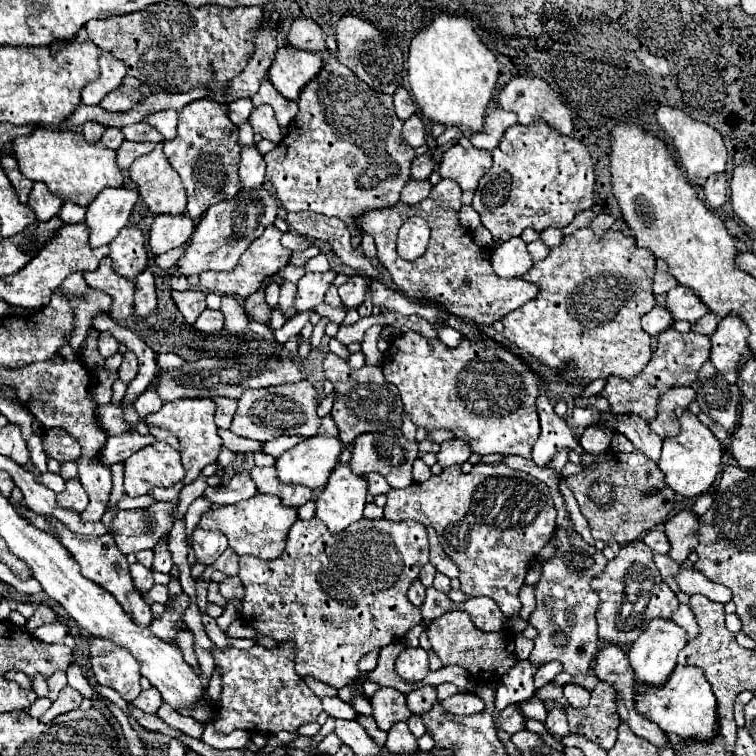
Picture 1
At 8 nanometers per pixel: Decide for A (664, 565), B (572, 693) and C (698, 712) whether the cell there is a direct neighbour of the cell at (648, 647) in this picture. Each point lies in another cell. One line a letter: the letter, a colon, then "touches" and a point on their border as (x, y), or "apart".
A: apart
B: apart
C: touches (661, 685)

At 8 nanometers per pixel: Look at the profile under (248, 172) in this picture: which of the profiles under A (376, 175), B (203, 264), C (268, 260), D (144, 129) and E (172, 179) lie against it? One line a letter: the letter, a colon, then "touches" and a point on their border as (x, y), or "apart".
A: touches (265, 170)
B: touches (254, 188)
C: apart
D: apart
E: apart

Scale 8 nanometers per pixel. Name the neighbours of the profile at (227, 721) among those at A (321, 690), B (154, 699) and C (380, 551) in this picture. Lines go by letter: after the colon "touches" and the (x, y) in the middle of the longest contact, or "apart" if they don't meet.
A: touches (311, 689)
B: apart
C: touches (294, 657)

